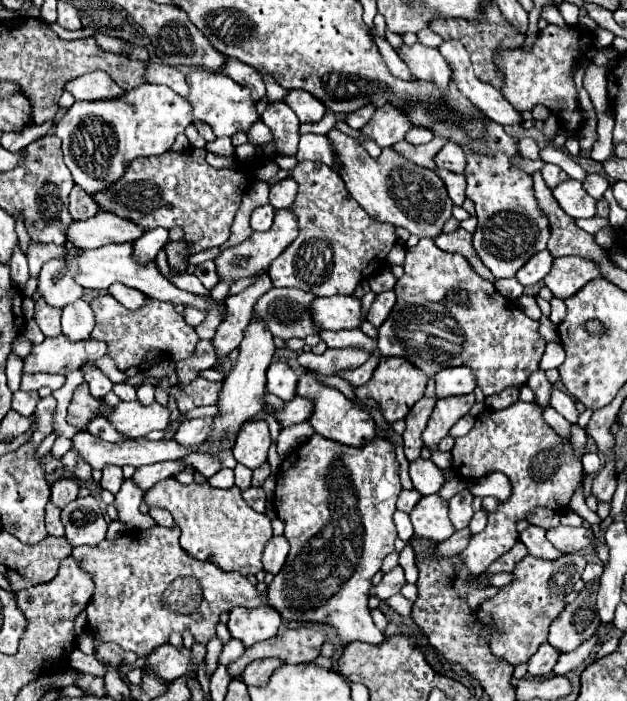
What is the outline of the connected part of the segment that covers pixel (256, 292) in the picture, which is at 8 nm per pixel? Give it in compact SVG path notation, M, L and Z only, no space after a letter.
M262 274L242 294L228 296L224 300L224 304L228 308L228 314L222 320L222 324L218 326L216 336L212 338L212 342L218 350L218 362L224 362L226 354L240 346L242 336L244 336L244 328L250 324L250 314L252 314L254 302L264 292L268 292L270 288L272 288L272 282L270 282L268 274Z

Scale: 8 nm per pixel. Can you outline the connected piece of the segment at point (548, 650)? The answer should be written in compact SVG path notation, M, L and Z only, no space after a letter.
M548 642L542 644L538 648L538 652L530 658L528 662L528 674L536 676L536 678L544 678L544 676L550 676L556 660L558 660L558 650L554 650Z

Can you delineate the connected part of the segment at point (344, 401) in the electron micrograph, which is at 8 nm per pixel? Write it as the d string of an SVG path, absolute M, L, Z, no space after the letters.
M304 370L302 376L298 378L296 396L308 398L312 402L312 414L310 414L308 424L314 428L316 434L330 438L330 440L336 440L346 446L362 446L366 440L376 436L372 416L366 410L360 410L354 402L350 402L340 390L322 384L310 370Z

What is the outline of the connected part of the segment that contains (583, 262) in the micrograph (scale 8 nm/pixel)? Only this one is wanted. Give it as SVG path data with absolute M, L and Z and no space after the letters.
M564 256L554 258L550 272L544 276L544 284L552 290L554 298L566 300L598 276L600 270L594 262L580 256Z

